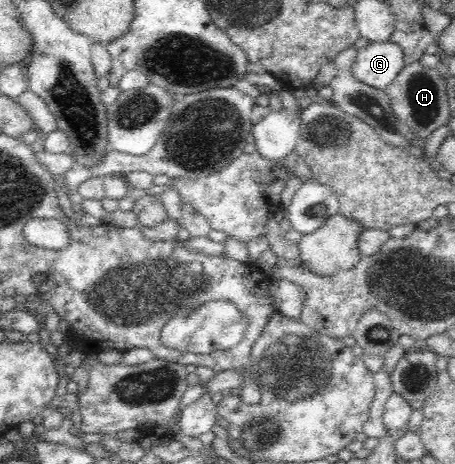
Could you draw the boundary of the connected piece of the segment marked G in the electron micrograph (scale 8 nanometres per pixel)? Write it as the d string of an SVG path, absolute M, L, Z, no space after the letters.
M390 40L374 42L358 50L354 75L360 83L384 91L396 82L404 66L406 58L402 47Z

